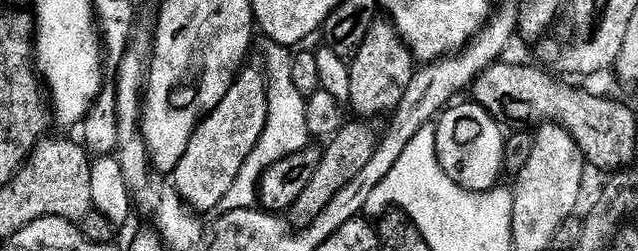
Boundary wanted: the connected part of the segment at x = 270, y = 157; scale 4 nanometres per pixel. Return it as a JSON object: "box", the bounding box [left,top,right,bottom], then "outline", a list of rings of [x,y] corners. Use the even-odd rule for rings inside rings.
{"box":[222,43,309,211],"outline":[[[267,43],[264,44],[264,46],[264,66],[262,65],[262,68],[265,70],[267,79],[267,96],[265,98],[267,113],[265,109],[262,133],[258,134],[255,145],[251,149],[251,154],[245,159],[241,169],[237,171],[237,177],[233,179],[233,183],[227,188],[227,193],[222,199],[222,208],[232,209],[232,211],[252,208],[259,199],[259,180],[262,179],[263,172],[269,167],[276,165],[278,161],[283,161],[285,158],[293,156],[297,151],[308,148],[309,145],[309,134],[307,131],[307,97],[301,91],[297,91],[297,85],[293,83],[292,50],[274,43]]]}

